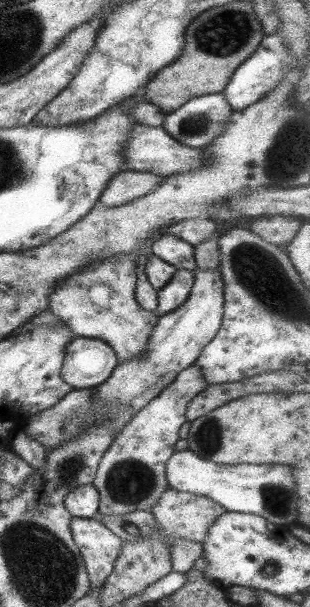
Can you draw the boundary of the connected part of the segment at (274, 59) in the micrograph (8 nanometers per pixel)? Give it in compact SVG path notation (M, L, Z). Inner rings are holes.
M279 33L264 35L253 54L250 54L249 58L246 58L233 71L227 87L222 91L232 110L243 110L246 106L251 106L254 102L261 100L271 89L275 89L284 79L290 60L292 58L286 46L283 45L282 36Z

